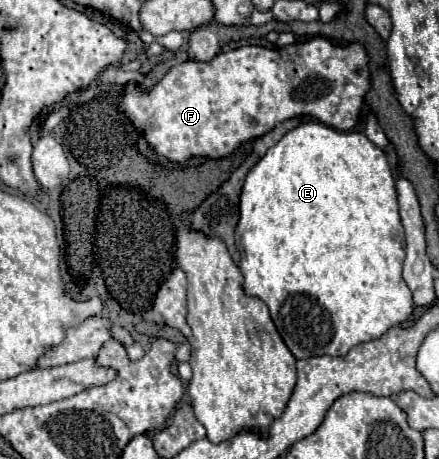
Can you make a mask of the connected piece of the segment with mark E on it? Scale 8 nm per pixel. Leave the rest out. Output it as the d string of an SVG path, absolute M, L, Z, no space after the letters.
M308 121L288 131L274 147L266 151L266 155L250 169L242 195L240 195L240 219L236 227L236 247L242 255L240 271L244 275L244 291L248 295L260 297L268 309L270 317L292 351L296 359L310 359L316 355L346 355L354 345L378 339L394 325L400 325L412 315L414 303L408 285L402 279L402 263L404 263L404 229L398 213L398 199L394 189L394 177L388 165L388 159L380 147L376 147L364 133L356 131L336 131L324 123Z

